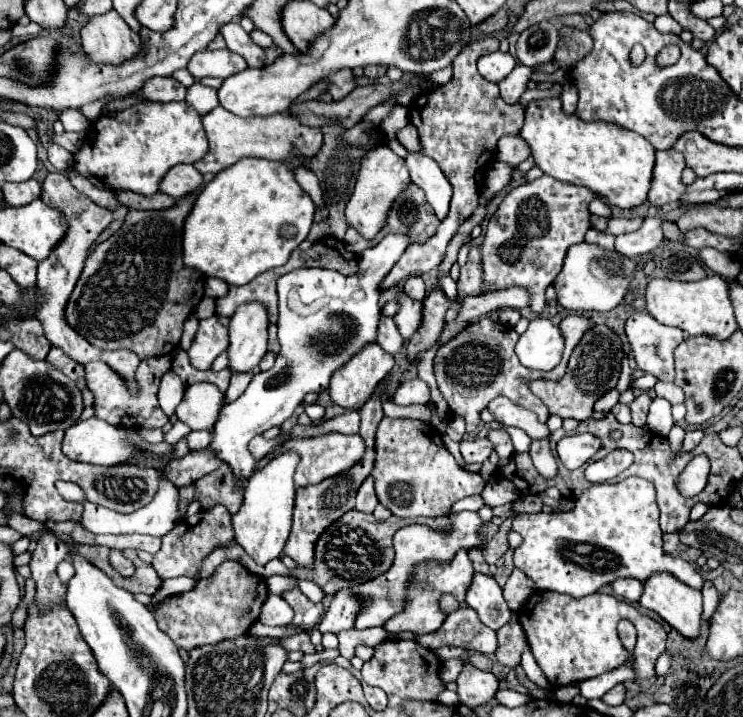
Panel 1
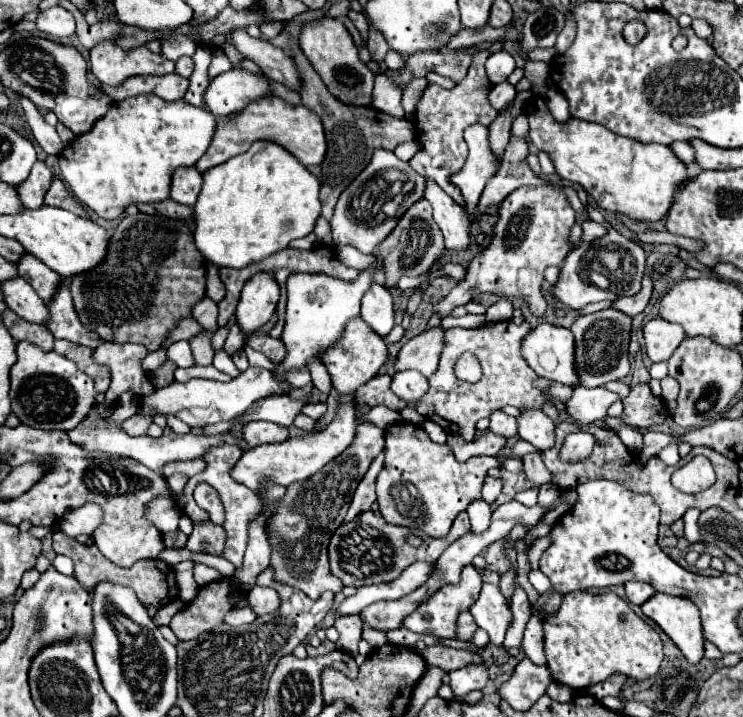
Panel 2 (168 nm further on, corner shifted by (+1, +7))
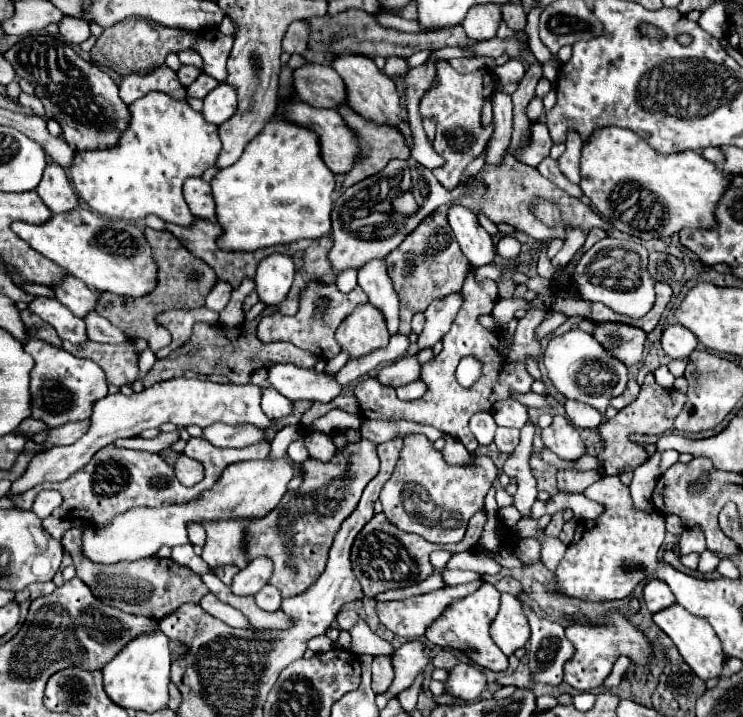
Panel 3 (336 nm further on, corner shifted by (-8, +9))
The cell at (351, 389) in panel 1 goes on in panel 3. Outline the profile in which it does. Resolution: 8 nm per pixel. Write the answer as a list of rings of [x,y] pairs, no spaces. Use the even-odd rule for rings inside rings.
[[[359,304],[337,328],[337,342],[351,354],[351,358],[383,348],[389,342],[385,318],[373,304]]]

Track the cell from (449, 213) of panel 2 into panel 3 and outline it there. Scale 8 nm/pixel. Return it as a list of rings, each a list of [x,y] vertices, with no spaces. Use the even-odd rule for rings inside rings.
[[[451,206],[449,210],[449,224],[457,236],[461,252],[469,260],[471,266],[479,268],[491,264],[495,258],[495,246],[491,236],[483,230],[477,216],[461,206]]]

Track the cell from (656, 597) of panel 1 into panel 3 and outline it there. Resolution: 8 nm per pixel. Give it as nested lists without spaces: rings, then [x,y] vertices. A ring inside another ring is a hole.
[[[673,604],[673,608],[665,608],[665,612],[653,614],[653,622],[673,640],[673,644],[677,646],[681,658],[691,666],[691,670],[703,682],[721,676],[727,656],[723,654],[721,642],[717,640],[717,634],[713,632],[713,628],[711,628],[711,624],[707,620],[701,620],[701,618],[685,612],[685,608],[681,608],[679,604]]]

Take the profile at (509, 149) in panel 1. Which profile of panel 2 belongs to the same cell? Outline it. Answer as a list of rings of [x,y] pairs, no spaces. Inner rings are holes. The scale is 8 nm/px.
[[[520,114],[520,116],[512,122],[510,134],[512,134],[514,138],[526,138],[526,136],[528,136],[528,120],[524,118],[524,114]]]

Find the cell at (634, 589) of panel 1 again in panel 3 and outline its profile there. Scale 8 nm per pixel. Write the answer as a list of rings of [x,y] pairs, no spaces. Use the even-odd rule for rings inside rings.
[[[663,580],[645,582],[643,596],[645,596],[645,604],[647,604],[651,614],[661,612],[661,610],[665,610],[665,608],[669,608],[669,606],[673,606],[677,602],[671,588]]]

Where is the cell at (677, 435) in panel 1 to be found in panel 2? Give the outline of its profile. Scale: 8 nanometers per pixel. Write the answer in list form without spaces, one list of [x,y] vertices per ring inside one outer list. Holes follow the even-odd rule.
[[[670,442],[666,448],[662,448],[660,450],[660,454],[658,454],[658,458],[660,460],[664,460],[666,464],[678,464],[680,462],[680,454],[678,454],[678,444],[676,442]]]

